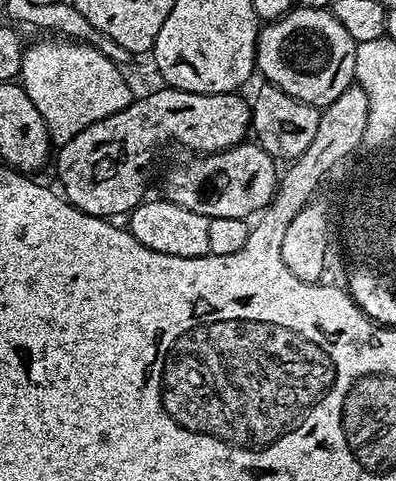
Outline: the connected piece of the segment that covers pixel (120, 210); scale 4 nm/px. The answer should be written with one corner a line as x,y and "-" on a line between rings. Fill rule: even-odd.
164,88
161,91
153,92
152,95
136,97
124,110
117,112
113,116
105,116
105,120
97,120
91,126
86,126
81,132
77,132
77,136
73,136
64,146
58,147
57,157
54,159
55,170
59,173
59,182
63,185
61,189
62,197
72,205
76,206
81,212
92,214
94,218
114,219
114,214
130,215
131,211
148,197
147,181
150,180
151,161
155,158
155,153
162,148
166,142
177,142
184,146
185,149
191,150
187,152
198,152
200,155
216,154
219,150
227,150
231,146
238,146
240,142
248,137
251,130
251,102
242,98
242,93
236,92
230,98
221,98
218,94
206,94
204,98
195,98
197,92
185,92
184,90
176,90
174,88

